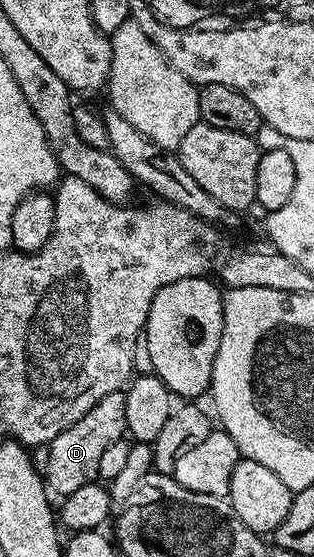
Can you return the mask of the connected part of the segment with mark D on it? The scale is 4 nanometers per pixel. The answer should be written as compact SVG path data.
M125 392L110 393L101 399L77 423L65 427L48 445L49 465L45 474L45 485L56 498L62 499L73 495L73 491L85 487L85 483L96 480L99 476L97 466L101 454L112 443L124 440L127 433L125 423Z

